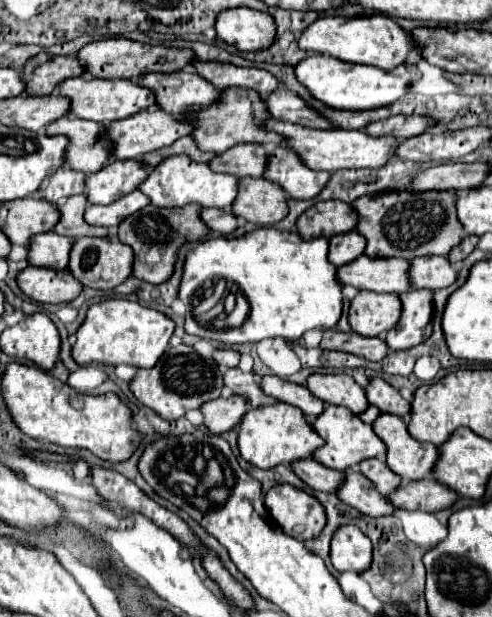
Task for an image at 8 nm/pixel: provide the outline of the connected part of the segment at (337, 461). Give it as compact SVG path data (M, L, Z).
M327 404L323 414L313 422L313 428L317 430L317 434L321 438L325 438L325 446L321 446L313 454L313 458L333 470L347 470L367 458L377 458L379 454L387 452L383 440L373 432L373 428L369 424L365 424L359 416L355 416L349 408Z

